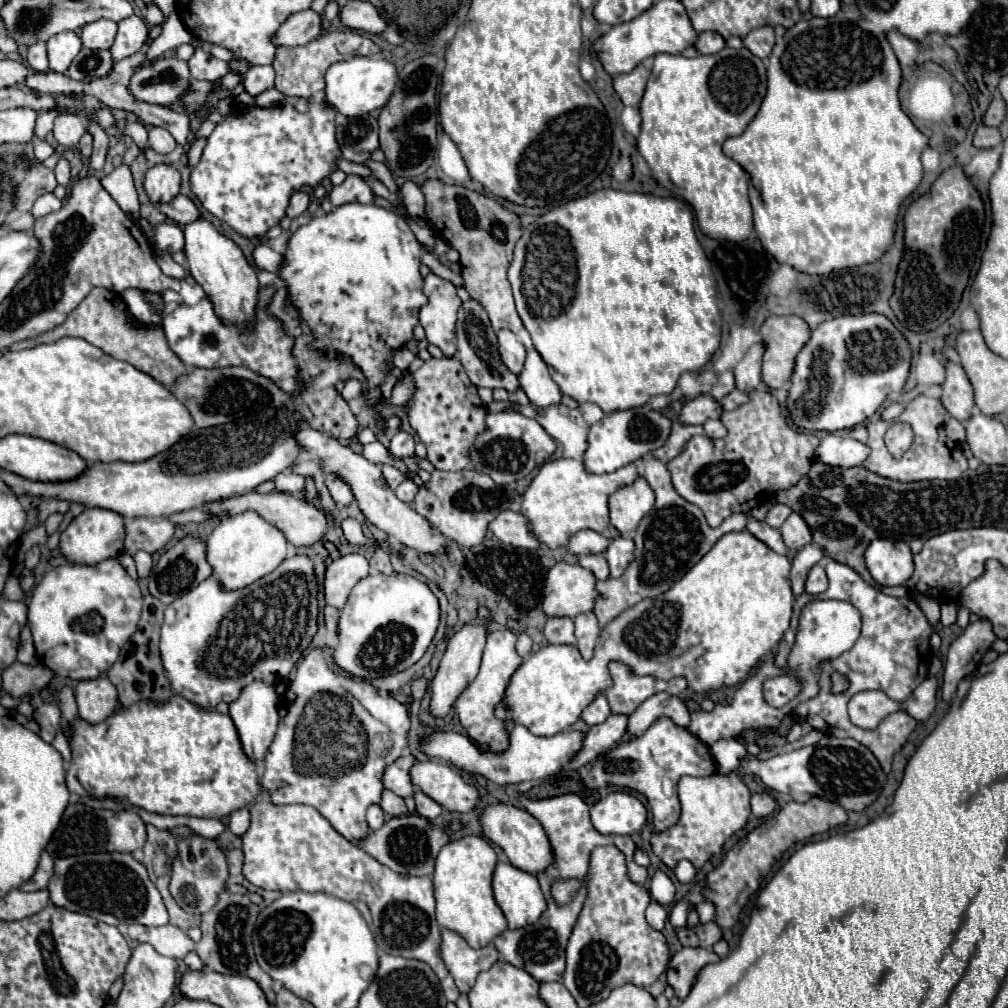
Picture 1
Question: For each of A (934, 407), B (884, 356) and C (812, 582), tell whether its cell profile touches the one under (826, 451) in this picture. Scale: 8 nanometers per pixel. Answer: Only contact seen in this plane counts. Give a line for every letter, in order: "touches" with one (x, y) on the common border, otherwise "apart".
A: touches (869, 453)
B: touches (832, 433)
C: apart

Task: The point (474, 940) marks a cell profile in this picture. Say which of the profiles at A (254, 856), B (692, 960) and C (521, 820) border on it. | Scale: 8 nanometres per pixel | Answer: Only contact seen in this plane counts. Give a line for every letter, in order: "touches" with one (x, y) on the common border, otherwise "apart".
A: touches (434, 903)
B: apart
C: touches (490, 842)

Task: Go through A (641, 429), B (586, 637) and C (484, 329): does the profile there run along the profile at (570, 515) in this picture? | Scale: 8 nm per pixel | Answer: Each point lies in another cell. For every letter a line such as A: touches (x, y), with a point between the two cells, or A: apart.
A: touches (601, 473)
B: apart
C: apart

